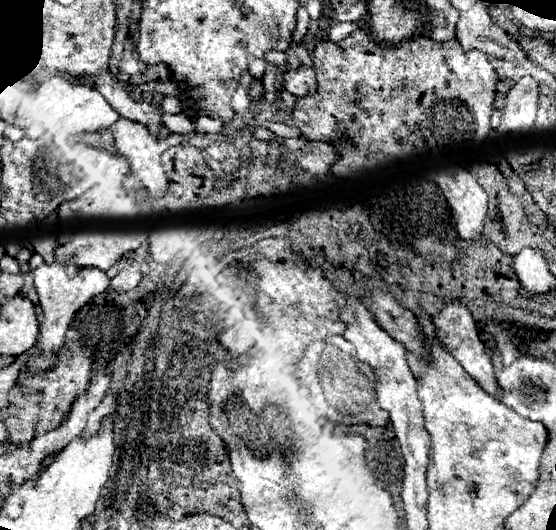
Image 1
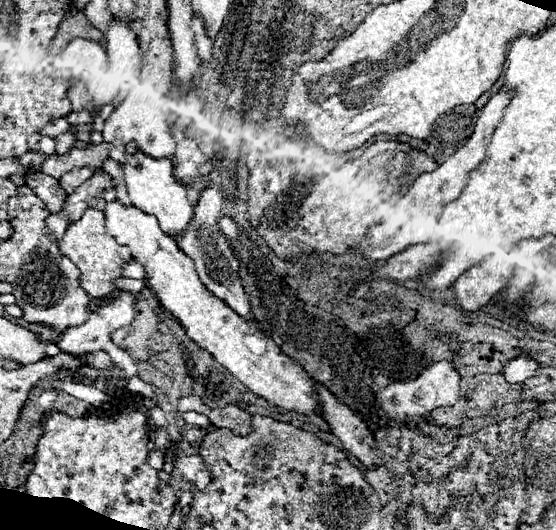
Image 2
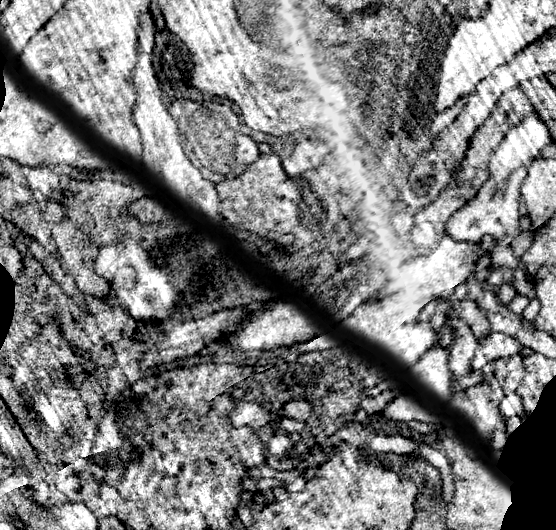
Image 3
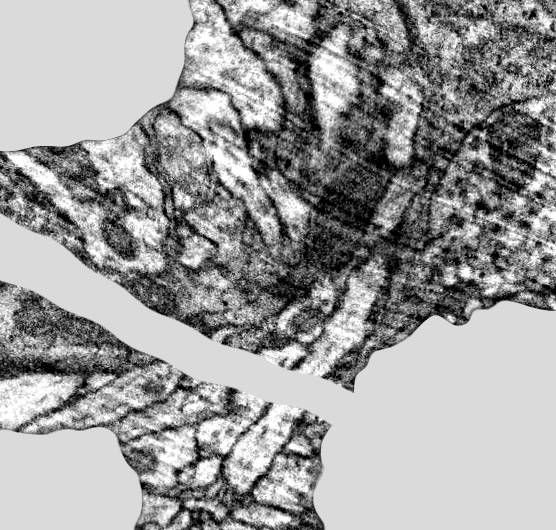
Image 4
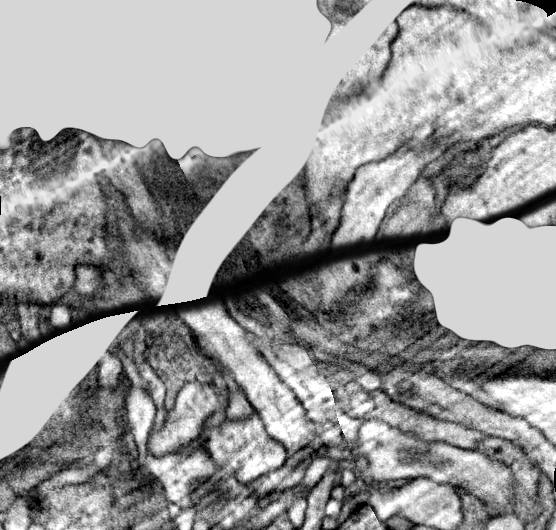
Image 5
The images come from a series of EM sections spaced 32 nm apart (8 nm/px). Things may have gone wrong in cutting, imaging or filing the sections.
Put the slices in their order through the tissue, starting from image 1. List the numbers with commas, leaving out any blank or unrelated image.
1, 2, 3, 5, 4

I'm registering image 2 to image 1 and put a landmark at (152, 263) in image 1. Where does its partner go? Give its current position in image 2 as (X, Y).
(206, 180)

